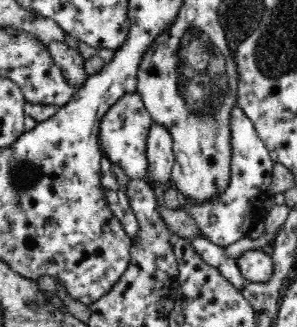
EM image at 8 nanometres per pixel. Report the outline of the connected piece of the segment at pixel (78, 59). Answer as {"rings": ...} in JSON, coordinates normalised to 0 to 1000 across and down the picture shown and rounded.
{"rings":[[[172,122],[162,131],[162,147],[172,165],[178,165],[185,196],[212,208],[219,239],[263,269],[293,235],[283,208],[286,180],[279,180],[266,153],[246,150],[219,125],[199,122]]]}

